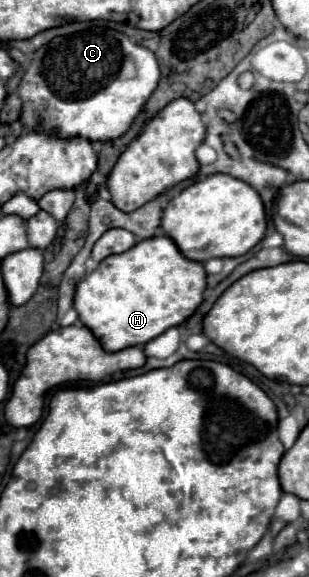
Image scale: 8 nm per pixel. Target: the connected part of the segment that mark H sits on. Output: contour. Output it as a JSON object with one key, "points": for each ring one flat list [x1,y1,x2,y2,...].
{"points":[[151,237,135,243,129,251,121,255,109,255,109,259,103,259,93,273,89,273,85,279,81,279,81,283,77,283,73,307,79,313,79,321,89,327,93,335,97,335,101,347,113,353,133,345,145,345,169,327,181,325,187,317,195,313,195,309,203,301,205,287,207,273,203,269,203,263,185,259,169,237]]}

